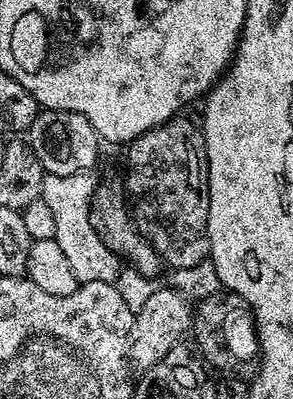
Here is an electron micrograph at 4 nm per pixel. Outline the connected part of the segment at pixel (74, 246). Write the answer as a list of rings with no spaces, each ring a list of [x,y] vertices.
[[[94,170],[76,172],[75,175],[55,175],[48,173],[43,179],[40,200],[50,208],[54,216],[56,235],[54,241],[59,243],[63,255],[70,263],[72,271],[80,284],[87,282],[101,282],[114,284],[118,279],[119,269],[122,262],[117,254],[102,243],[99,235],[93,229],[93,222],[90,219],[90,201],[95,197],[98,187],[97,177]]]

